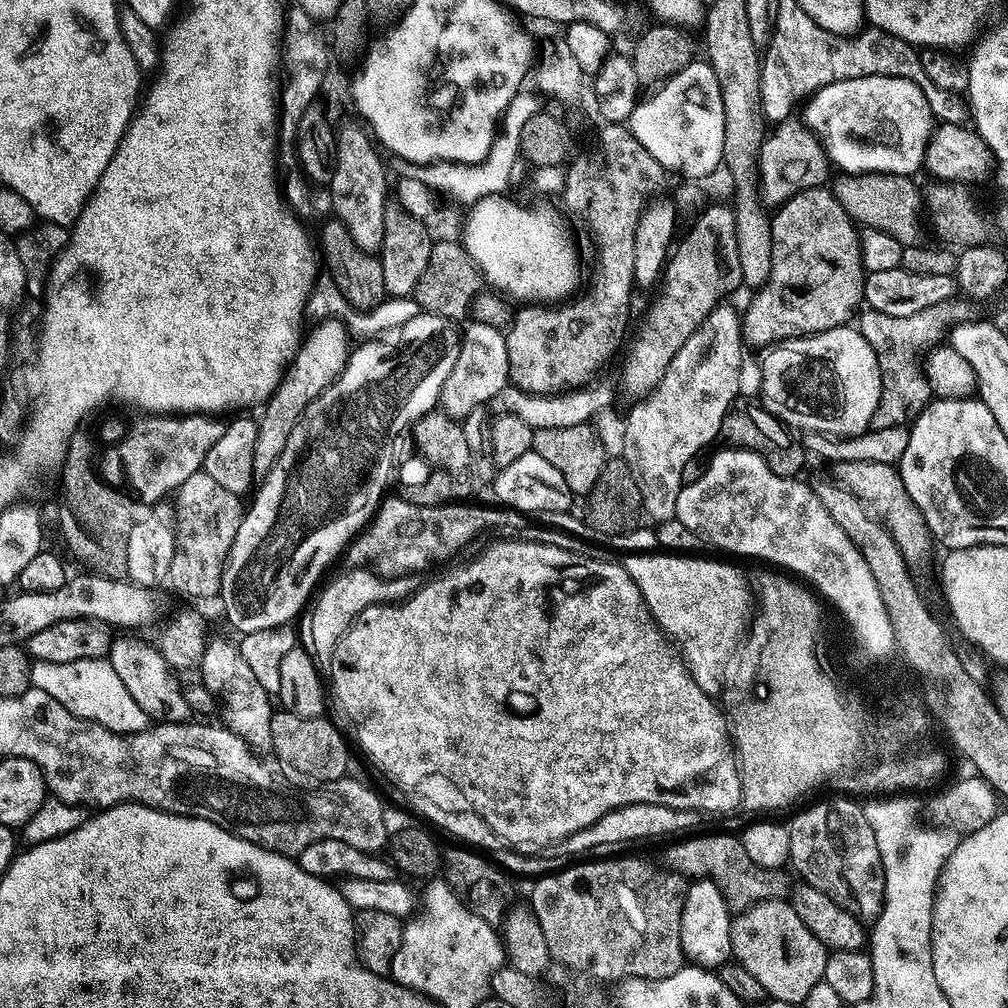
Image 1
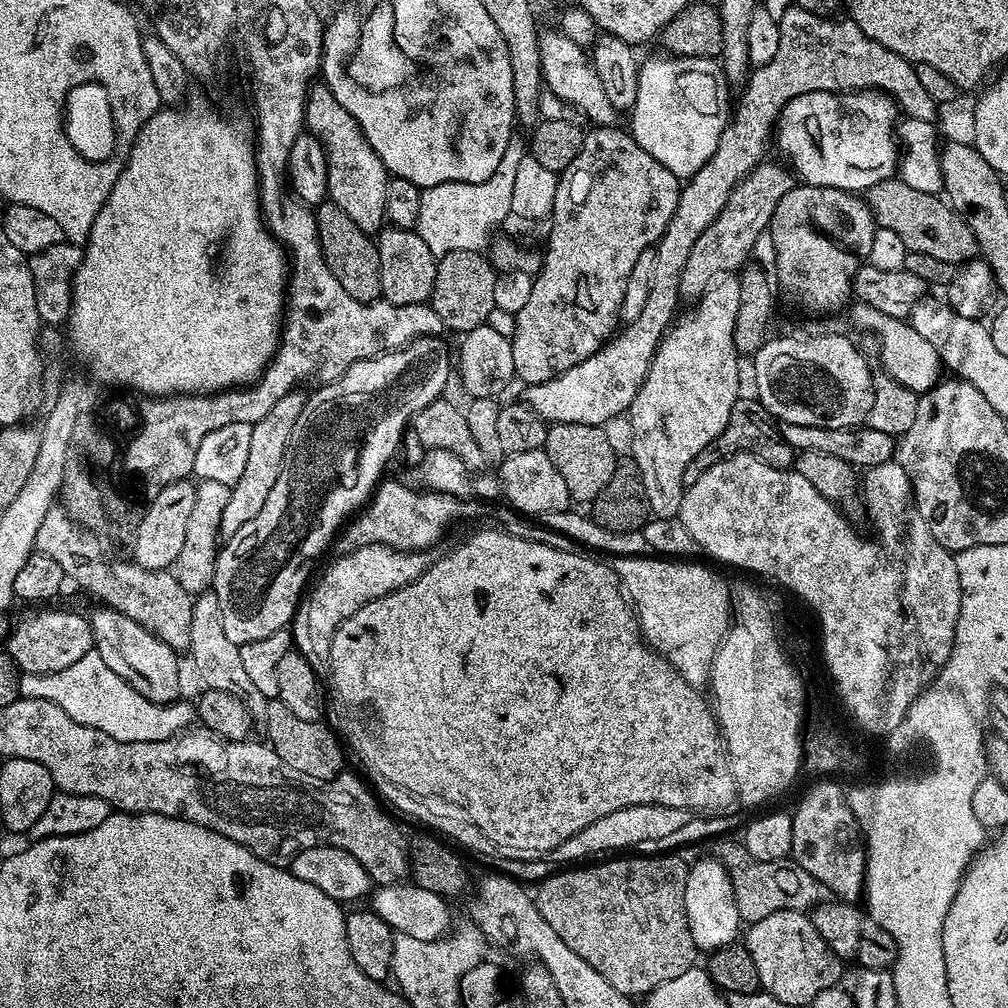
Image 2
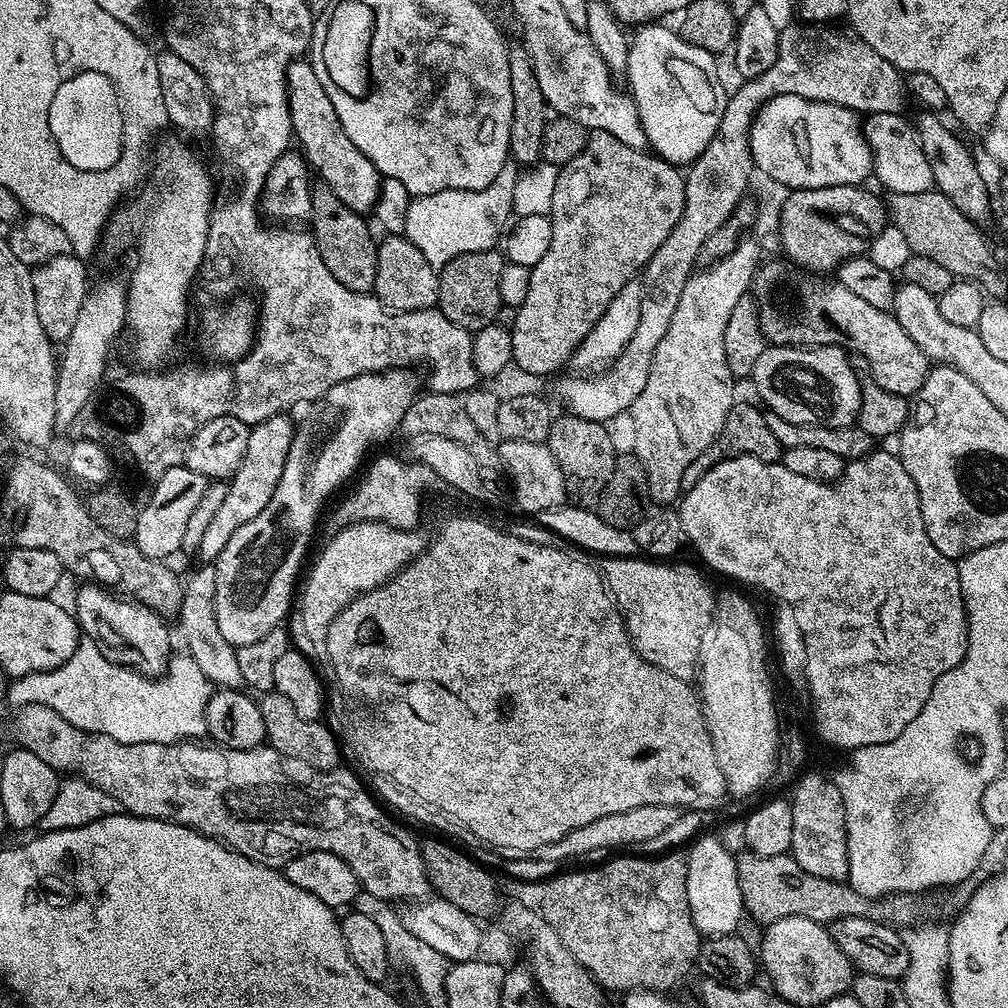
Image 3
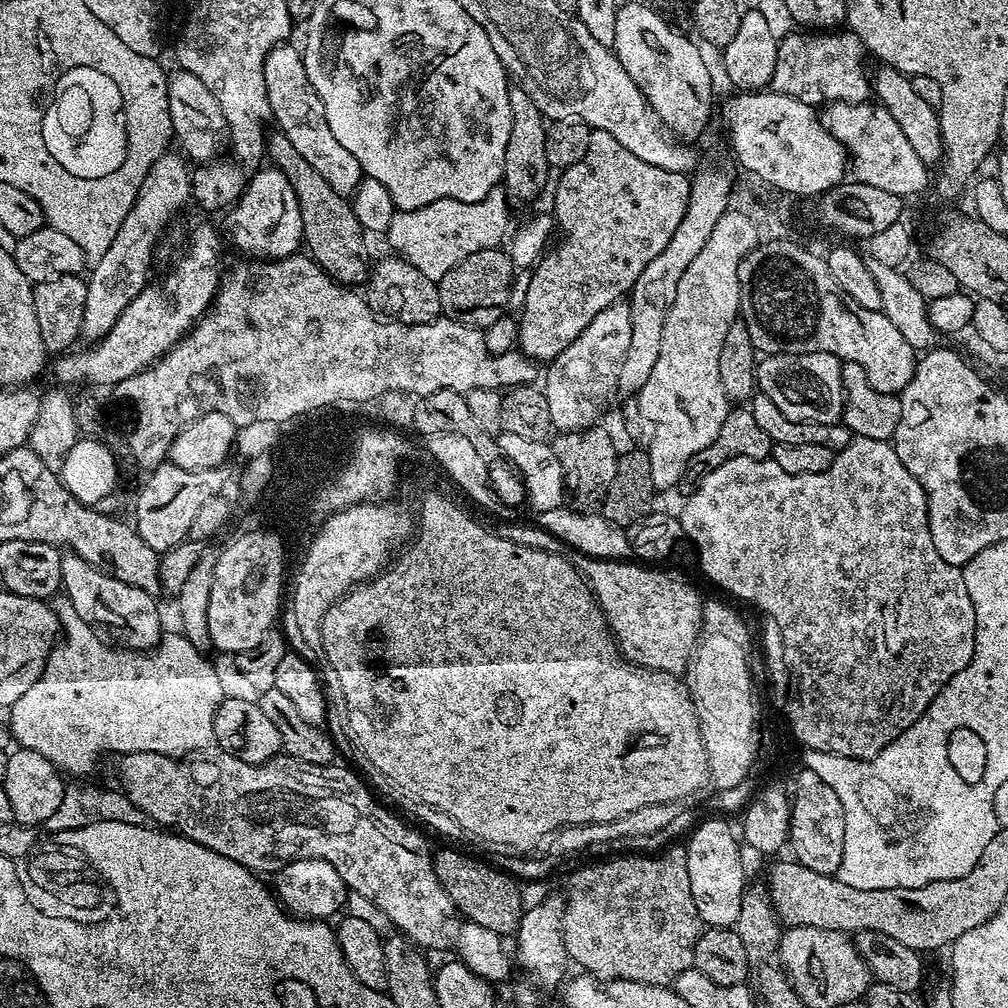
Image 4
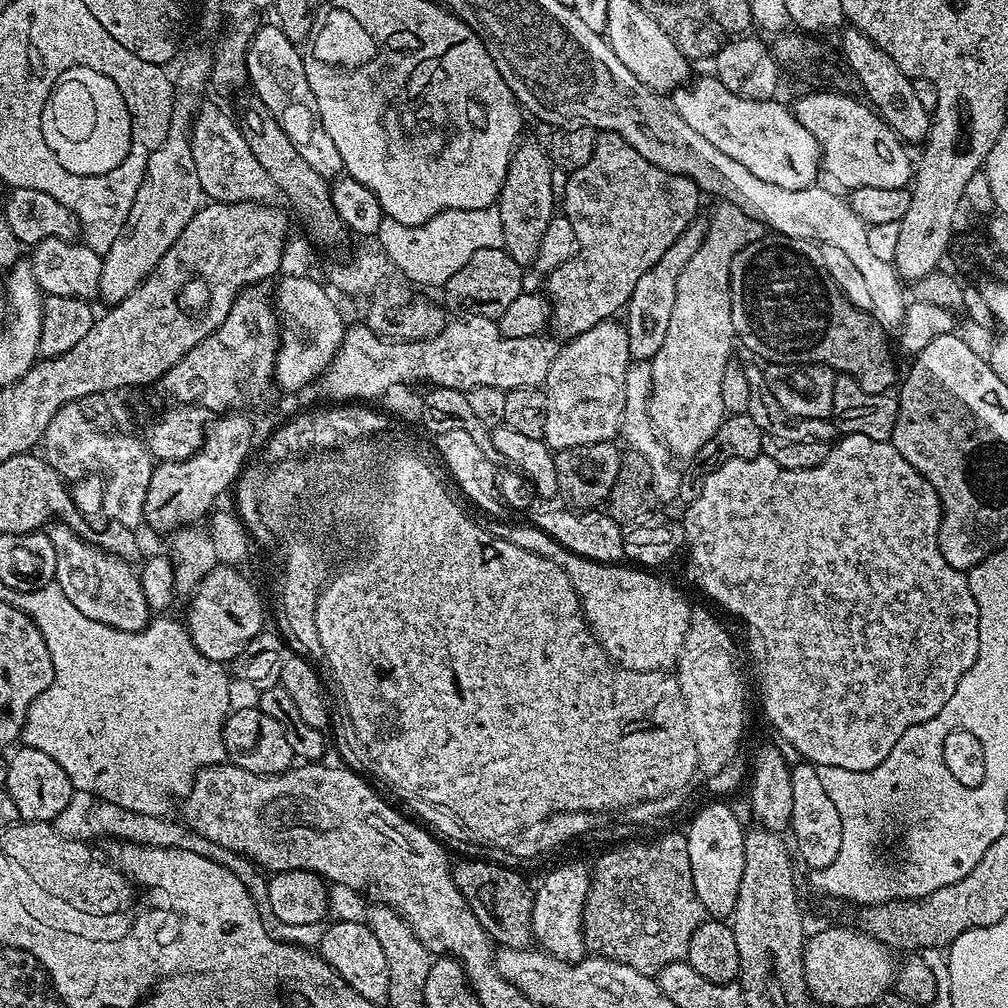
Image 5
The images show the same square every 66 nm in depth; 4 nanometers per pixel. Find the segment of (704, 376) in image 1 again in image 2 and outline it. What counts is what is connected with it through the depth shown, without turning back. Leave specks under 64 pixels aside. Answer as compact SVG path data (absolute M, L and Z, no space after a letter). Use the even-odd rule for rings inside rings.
M721 279L709 286L704 295L689 307L692 309L673 323L656 348L650 370L626 413L626 421L632 427L630 459L640 471L642 486L648 499L648 510L652 516L679 517L686 487L684 475L690 458L698 458L698 454L702 454L706 446L715 444L726 422L730 422L730 410L734 410L734 402L741 399L740 360L734 344L739 290L739 279Z

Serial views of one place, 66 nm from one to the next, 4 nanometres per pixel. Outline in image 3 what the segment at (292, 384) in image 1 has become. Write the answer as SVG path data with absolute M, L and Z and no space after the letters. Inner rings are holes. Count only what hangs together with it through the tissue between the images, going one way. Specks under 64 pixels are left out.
M281 414L263 420L248 433L246 454L242 454L242 462L238 470L227 481L226 498L222 498L222 506L218 506L218 514L210 518L210 526L206 526L206 534L202 534L202 542L198 549L201 561L214 562L226 550L226 542L234 538L234 530L238 526L246 526L250 518L258 518L262 510L266 510L266 502L274 498L274 490L282 478L282 470L286 466L286 454L290 454L290 442L294 438L296 428L291 415Z

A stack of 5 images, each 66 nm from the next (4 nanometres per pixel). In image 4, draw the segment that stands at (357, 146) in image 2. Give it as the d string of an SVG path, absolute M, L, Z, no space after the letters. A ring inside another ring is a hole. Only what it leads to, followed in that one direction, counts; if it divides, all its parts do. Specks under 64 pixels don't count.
M292 42L277 44L268 51L264 59L264 77L266 90L270 98L270 108L278 131L290 140L291 145L306 158L323 178L344 197L351 197L359 187L365 175L358 158L338 142L334 130L330 130L330 122L326 122L326 114L322 106L322 98L318 98L318 90L310 82L306 74L304 58L299 47Z

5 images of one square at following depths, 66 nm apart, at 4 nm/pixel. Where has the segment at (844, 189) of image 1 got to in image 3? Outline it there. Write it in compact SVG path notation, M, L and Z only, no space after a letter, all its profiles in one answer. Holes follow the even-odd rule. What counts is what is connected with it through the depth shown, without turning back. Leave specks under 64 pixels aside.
M939 190L916 194L891 193L887 197L886 207L891 227L902 230L912 255L934 258L934 262L939 262L944 269L950 270L954 278L975 280L988 290L999 282L1000 260L996 257L995 246L988 241L987 234L983 232L985 229L970 218L966 218L966 214L962 214L962 210L958 210L958 206L954 206L954 202L950 202L950 198L946 198Z

